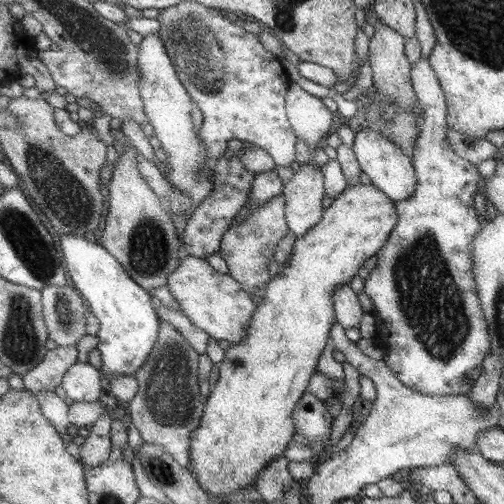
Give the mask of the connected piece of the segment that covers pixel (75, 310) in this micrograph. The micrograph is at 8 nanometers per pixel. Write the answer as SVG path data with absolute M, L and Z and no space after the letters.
M46 286L42 288L43 317L47 319L47 330L50 339L56 342L58 347L78 344L86 334L86 308L84 300L79 292L70 286Z

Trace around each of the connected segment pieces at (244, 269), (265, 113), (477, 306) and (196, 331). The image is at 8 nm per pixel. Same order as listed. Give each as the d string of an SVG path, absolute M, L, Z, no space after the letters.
M284 194L266 200L260 206L252 206L250 202L242 206L242 210L233 219L233 224L224 233L219 254L228 266L228 274L242 284L248 294L263 297L268 283L273 276L268 273L270 260L275 259L276 247L285 240L289 233L286 217L286 198Z
M185 1L180 5L163 9L156 19L160 30L157 32L164 47L174 62L180 83L187 88L188 94L195 98L203 114L200 128L200 140L208 154L208 160L216 161L228 148L228 140L238 138L253 143L266 150L278 166L292 166L296 161L296 132L292 130L289 118L286 118L286 92L288 92L288 74L274 54L262 48L258 36L246 32L242 27L228 22L221 12L211 7Z
M420 59L420 61L414 64L411 68L411 82L414 84L415 95L417 102L422 108L422 120L418 122L420 132L419 138L414 142L414 149L412 150L411 161L414 163L416 174L416 190L412 194L412 198L408 200L395 201L396 210L399 212L398 225L395 227L394 232L388 238L387 244L379 249L376 253L376 266L373 268L367 278L364 280L364 292L370 297L374 304L372 312L370 312L375 319L375 327L378 328L378 338L376 342L382 346L384 350L384 363L390 367L392 373L396 374L396 377L400 378L400 381L404 382L404 385L410 387L412 390L416 390L426 395L466 395L471 392L472 387L479 380L480 375L483 372L484 359L491 353L492 342L491 332L488 327L487 319L483 314L483 303L480 302L480 296L478 287L475 280L475 259L472 258L472 244L476 240L476 236L480 233L480 222L478 222L478 214L474 210L474 192L476 190L476 184L480 180L480 174L478 174L478 168L475 163L470 164L467 160L460 157L452 149L450 143L448 143L448 123L447 123L447 101L444 95L443 88L436 77L434 69L432 69L429 59Z
M160 305L157 310L158 317L176 326L176 330L183 334L199 355L206 353L209 334L205 330L198 328L182 311L170 309L165 305Z

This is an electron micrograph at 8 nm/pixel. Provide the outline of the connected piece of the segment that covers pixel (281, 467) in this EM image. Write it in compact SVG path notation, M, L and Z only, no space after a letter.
M282 456L277 460L270 461L265 470L260 472L255 487L264 502L274 503L281 501L284 494L289 490L293 478L288 471L289 461Z

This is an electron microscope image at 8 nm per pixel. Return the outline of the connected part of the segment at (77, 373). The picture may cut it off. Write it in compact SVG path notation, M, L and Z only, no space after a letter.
M77 361L64 373L62 388L69 402L98 402L102 394L102 379L101 369L89 362Z

